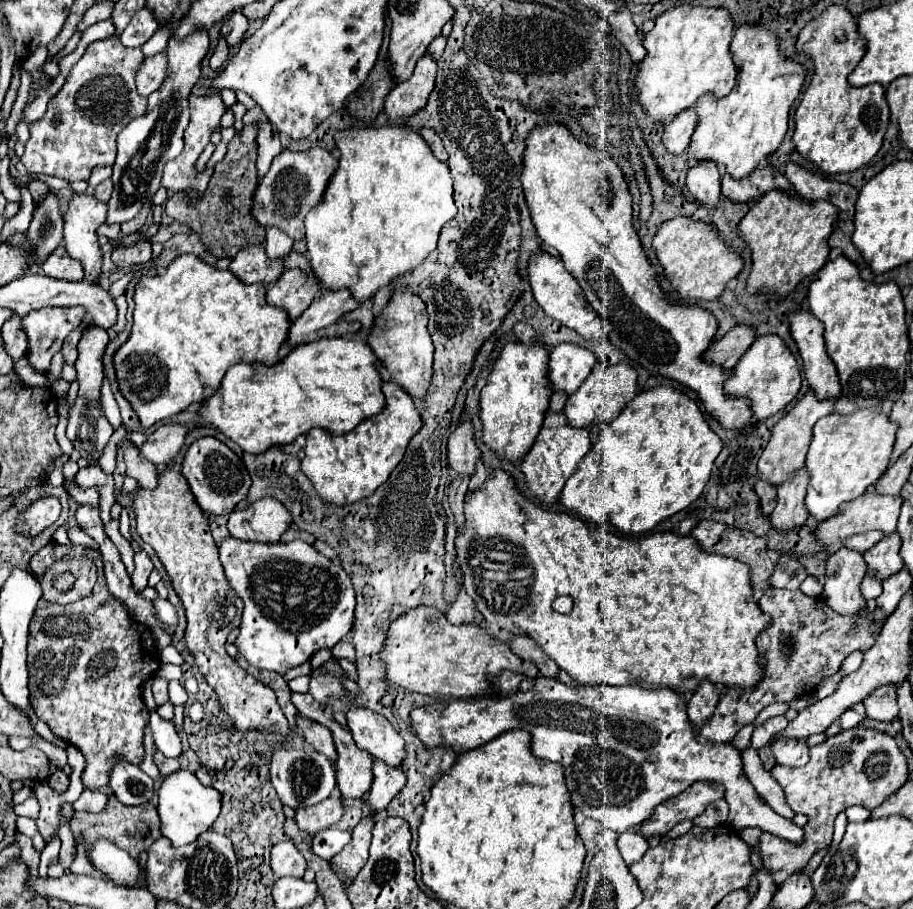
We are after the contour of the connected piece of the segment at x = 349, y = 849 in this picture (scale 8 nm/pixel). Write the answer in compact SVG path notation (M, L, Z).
M362 817L362 821L354 827L352 841L342 849L340 855L336 855L330 861L330 865L338 871L338 875L346 875L348 879L354 879L358 875L358 869L366 863L368 857L372 827L374 827L374 817Z

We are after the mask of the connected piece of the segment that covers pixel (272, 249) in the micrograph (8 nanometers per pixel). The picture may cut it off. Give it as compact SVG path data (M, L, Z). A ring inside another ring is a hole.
M270 225L266 227L266 251L268 251L268 257L274 257L274 259L284 259L286 253L292 249L292 239L276 225Z

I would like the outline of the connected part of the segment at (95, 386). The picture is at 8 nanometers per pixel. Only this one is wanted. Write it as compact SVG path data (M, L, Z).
M90 325L86 337L82 337L78 345L78 359L76 359L80 393L86 393L86 397L98 401L100 401L100 389L104 379L102 355L106 345L108 345L108 333L98 329L96 325Z

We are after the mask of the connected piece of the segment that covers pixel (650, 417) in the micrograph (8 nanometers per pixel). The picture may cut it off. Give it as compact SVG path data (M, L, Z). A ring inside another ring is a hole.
M666 385L646 389L640 391L618 417L600 429L598 441L580 461L576 473L566 481L560 501L566 509L576 511L591 523L602 525L607 520L624 533L638 535L686 509L702 495L720 451L720 437L712 433L700 407L688 395Z

